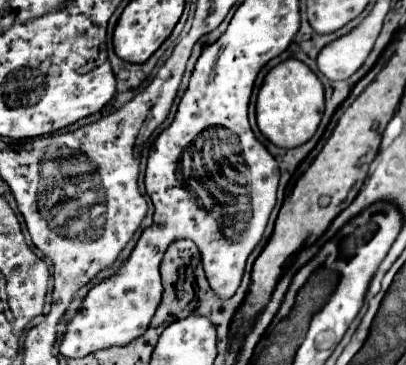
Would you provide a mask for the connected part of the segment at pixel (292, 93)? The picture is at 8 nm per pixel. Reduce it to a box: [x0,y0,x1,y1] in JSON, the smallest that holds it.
[256,59,324,149]

